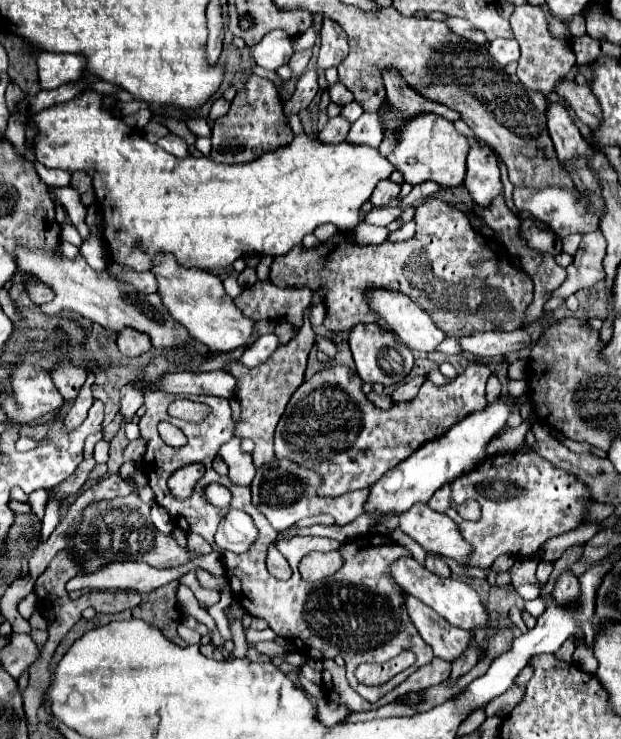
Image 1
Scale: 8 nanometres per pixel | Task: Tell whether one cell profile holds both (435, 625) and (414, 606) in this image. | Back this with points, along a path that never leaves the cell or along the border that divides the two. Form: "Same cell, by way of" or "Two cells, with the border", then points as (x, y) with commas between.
Same cell, by way of (423, 618)

